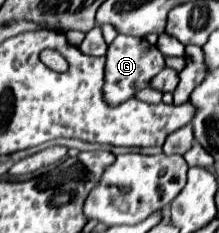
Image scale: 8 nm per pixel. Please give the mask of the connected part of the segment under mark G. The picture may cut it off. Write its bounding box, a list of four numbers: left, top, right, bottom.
[104,34,164,106]

